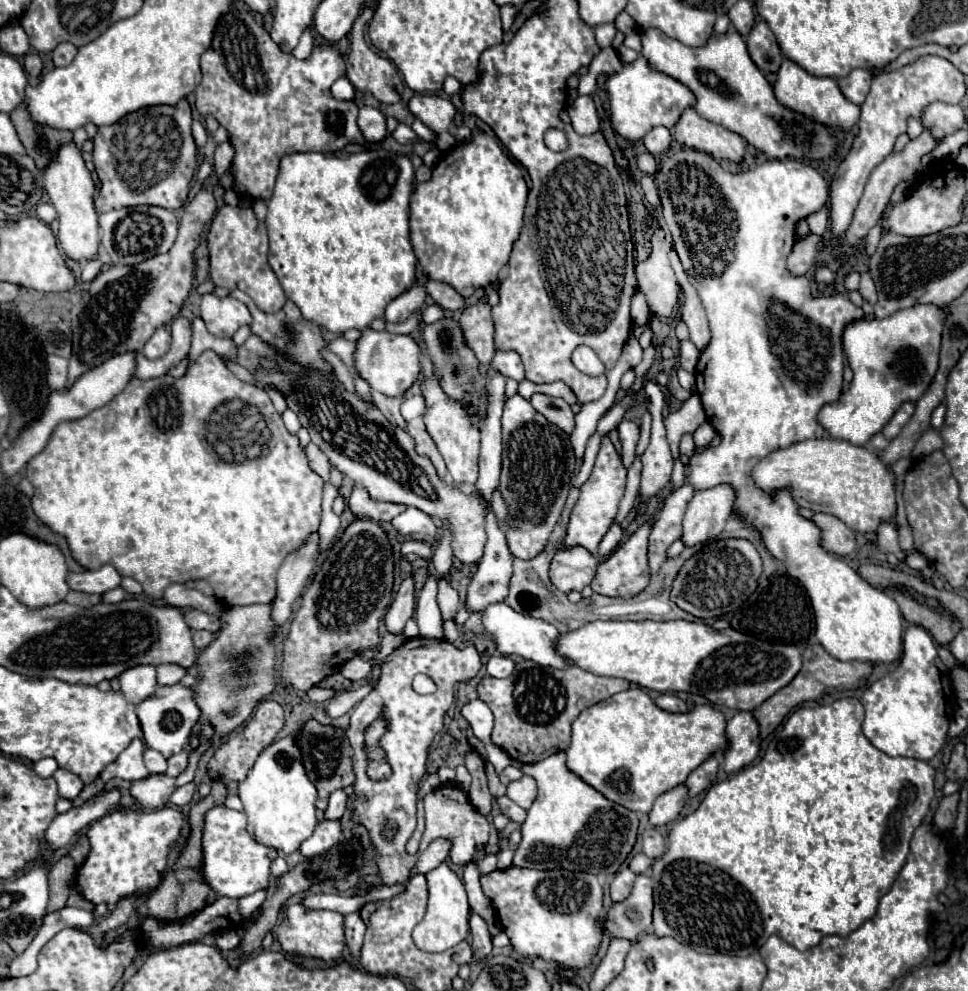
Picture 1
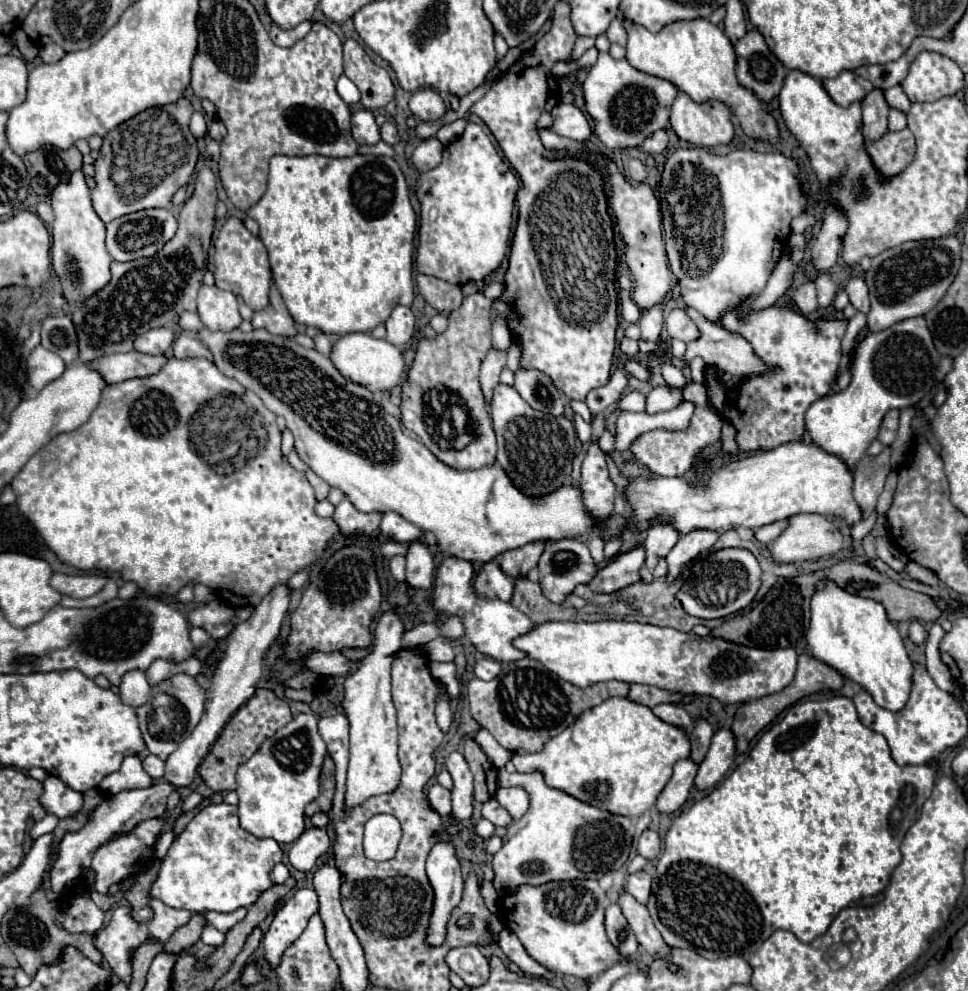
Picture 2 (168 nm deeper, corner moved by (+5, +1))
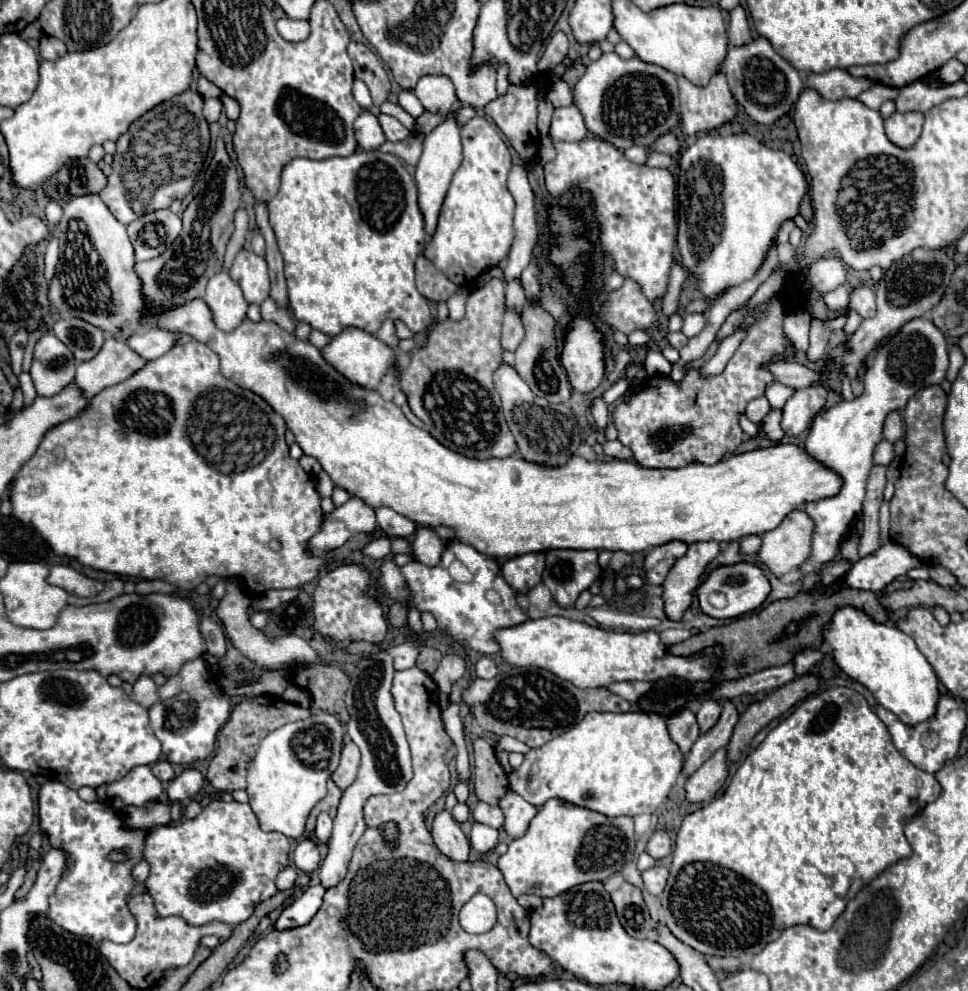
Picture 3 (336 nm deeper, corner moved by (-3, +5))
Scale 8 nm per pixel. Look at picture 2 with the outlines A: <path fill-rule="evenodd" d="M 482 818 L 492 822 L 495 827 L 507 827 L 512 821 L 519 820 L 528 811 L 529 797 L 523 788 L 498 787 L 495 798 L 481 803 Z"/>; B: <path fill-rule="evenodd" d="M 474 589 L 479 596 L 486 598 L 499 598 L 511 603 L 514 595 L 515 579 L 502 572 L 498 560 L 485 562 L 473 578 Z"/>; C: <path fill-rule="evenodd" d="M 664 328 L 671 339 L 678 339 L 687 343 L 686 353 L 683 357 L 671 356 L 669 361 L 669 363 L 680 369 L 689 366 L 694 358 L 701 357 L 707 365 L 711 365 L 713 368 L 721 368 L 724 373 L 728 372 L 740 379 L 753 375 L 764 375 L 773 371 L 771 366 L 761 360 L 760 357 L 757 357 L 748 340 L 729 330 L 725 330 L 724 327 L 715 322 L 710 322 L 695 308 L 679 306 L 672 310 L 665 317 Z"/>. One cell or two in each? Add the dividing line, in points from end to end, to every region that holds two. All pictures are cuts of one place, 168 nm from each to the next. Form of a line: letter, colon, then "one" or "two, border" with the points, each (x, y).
A: two, border (495, 798), (505, 809), (513, 820)
B: one
C: two, border (684, 307), (685, 312), (695, 323), (700, 333), (696, 339), (687, 343)

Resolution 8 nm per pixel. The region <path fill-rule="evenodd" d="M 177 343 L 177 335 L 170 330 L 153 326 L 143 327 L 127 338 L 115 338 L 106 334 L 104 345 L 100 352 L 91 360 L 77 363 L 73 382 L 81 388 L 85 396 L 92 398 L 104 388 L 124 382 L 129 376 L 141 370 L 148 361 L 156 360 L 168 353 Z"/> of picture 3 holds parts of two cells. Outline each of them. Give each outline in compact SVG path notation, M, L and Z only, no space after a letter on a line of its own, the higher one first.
M153 326L143 327L126 338L132 350L148 361L156 360L168 353L177 343L177 335L170 330Z
M106 334L100 352L91 360L77 363L73 382L76 382L85 396L92 398L104 388L124 382L147 362L128 346L126 338Z

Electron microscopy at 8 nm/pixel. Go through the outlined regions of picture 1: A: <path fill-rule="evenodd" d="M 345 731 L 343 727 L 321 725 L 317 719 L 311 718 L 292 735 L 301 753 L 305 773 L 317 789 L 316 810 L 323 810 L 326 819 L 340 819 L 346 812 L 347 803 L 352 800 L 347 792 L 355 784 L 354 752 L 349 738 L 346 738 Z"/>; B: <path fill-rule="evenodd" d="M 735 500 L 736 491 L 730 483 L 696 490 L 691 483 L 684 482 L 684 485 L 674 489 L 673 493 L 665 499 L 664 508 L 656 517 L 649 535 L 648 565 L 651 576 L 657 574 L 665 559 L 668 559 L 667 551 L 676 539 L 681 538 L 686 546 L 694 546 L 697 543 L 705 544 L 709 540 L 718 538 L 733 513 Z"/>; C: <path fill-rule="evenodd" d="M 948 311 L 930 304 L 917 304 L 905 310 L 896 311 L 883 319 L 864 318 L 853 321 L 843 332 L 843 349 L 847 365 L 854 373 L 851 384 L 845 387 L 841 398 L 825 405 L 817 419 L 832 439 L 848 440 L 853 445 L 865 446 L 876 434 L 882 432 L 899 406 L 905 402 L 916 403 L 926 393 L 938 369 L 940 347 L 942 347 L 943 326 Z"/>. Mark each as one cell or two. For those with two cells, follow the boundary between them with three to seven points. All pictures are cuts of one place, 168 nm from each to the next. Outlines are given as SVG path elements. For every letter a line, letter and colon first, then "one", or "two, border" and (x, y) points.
A: two, border (347, 789), (345, 787), (337, 788), (329, 796), (325, 811)
B: two, border (696, 490), (688, 501), (683, 513), (681, 537)
C: one

